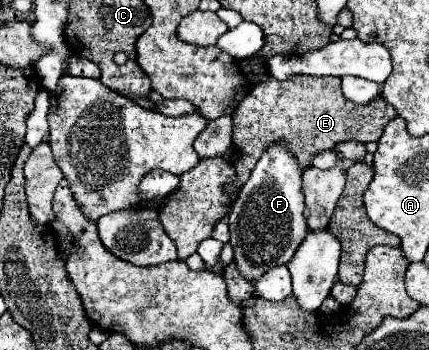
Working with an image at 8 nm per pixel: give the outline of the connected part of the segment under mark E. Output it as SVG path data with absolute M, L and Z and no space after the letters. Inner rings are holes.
M294 75L286 81L268 77L264 83L256 85L232 113L232 147L238 155L230 161L236 171L236 179L226 185L226 193L234 195L242 189L250 171L270 143L286 143L298 159L298 165L310 167L314 155L320 151L330 151L342 141L378 141L386 123L396 115L396 109L384 103L382 97L368 105L354 105L346 101L340 91L338 77Z

